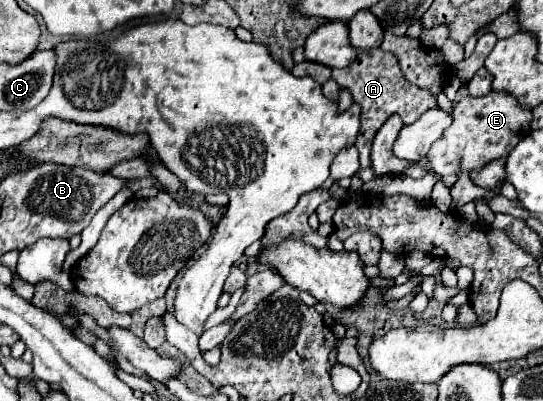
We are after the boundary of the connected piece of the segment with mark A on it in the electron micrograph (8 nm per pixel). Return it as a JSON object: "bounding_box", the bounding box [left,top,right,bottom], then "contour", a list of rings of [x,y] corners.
{"bounding_box":[333,49,437,168],"contour":[[[383,49],[357,53],[357,59],[349,67],[333,71],[333,79],[337,81],[339,89],[347,89],[353,95],[353,101],[361,107],[361,129],[355,141],[355,147],[359,149],[360,168],[369,168],[369,149],[371,149],[373,137],[379,131],[379,127],[387,121],[387,117],[397,113],[401,121],[407,125],[419,119],[421,113],[425,113],[427,109],[437,107],[437,99],[431,97],[427,89],[419,89],[417,85],[411,85],[403,77],[397,57],[391,53],[385,53]]]}

